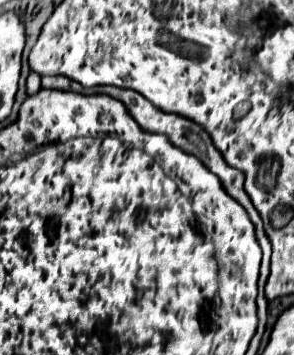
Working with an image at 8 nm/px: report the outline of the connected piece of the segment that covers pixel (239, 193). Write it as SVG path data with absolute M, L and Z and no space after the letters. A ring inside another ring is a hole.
M94 87L94 89L88 89L88 93L106 93L106 95L110 95L110 97L122 101L122 103L126 105L128 113L136 119L136 123L138 123L142 129L146 129L146 131L150 131L150 133L164 133L164 135L170 139L170 143L174 143L176 147L180 147L180 149L186 151L186 153L196 155L212 173L216 173L216 175L220 177L222 185L226 187L226 191L248 211L252 223L256 225L256 237L258 237L258 243L260 243L260 247L262 247L262 251L264 251L262 271L268 271L268 265L270 265L270 241L268 241L268 237L266 237L266 233L264 233L264 229L262 229L260 213L254 209L250 197L248 197L246 191L244 191L244 173L238 171L238 169L234 169L234 167L230 167L230 165L224 161L224 157L222 157L220 151L212 145L212 139L210 139L208 131L206 131L202 125L198 125L198 123L194 123L192 119L186 119L186 117L182 117L182 115L166 113L166 111L162 111L162 109L158 109L158 107L152 107L152 103L150 103L148 99L144 99L142 95L138 95L138 93L132 91L132 89L120 89L120 87Z

